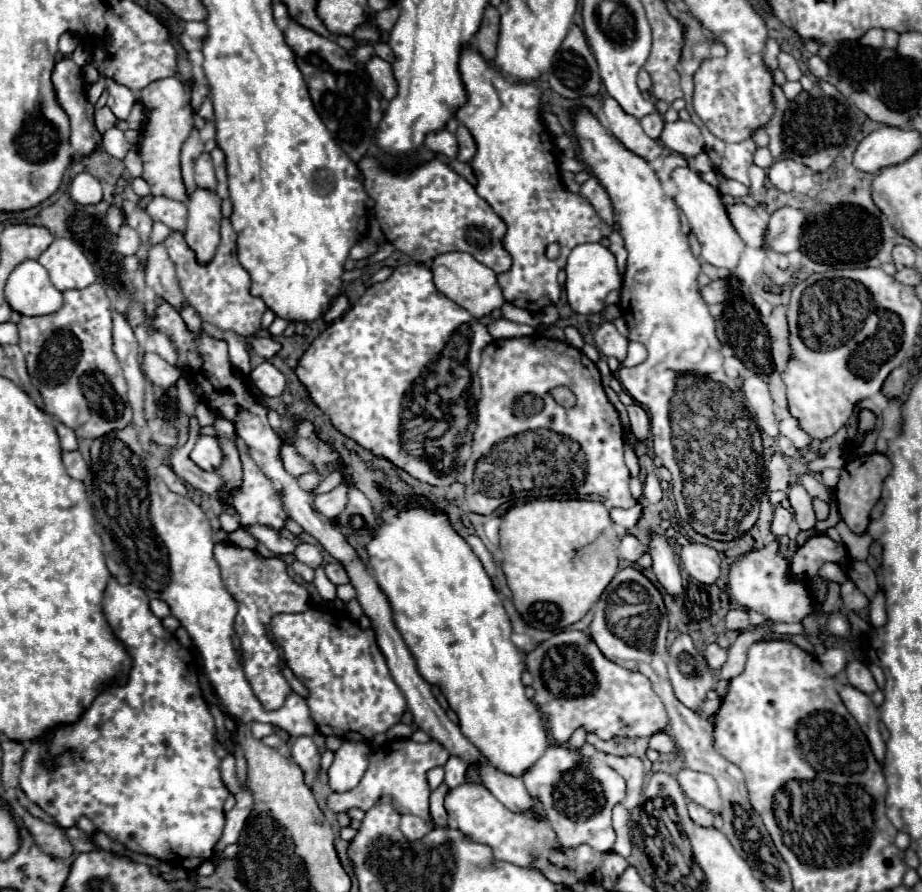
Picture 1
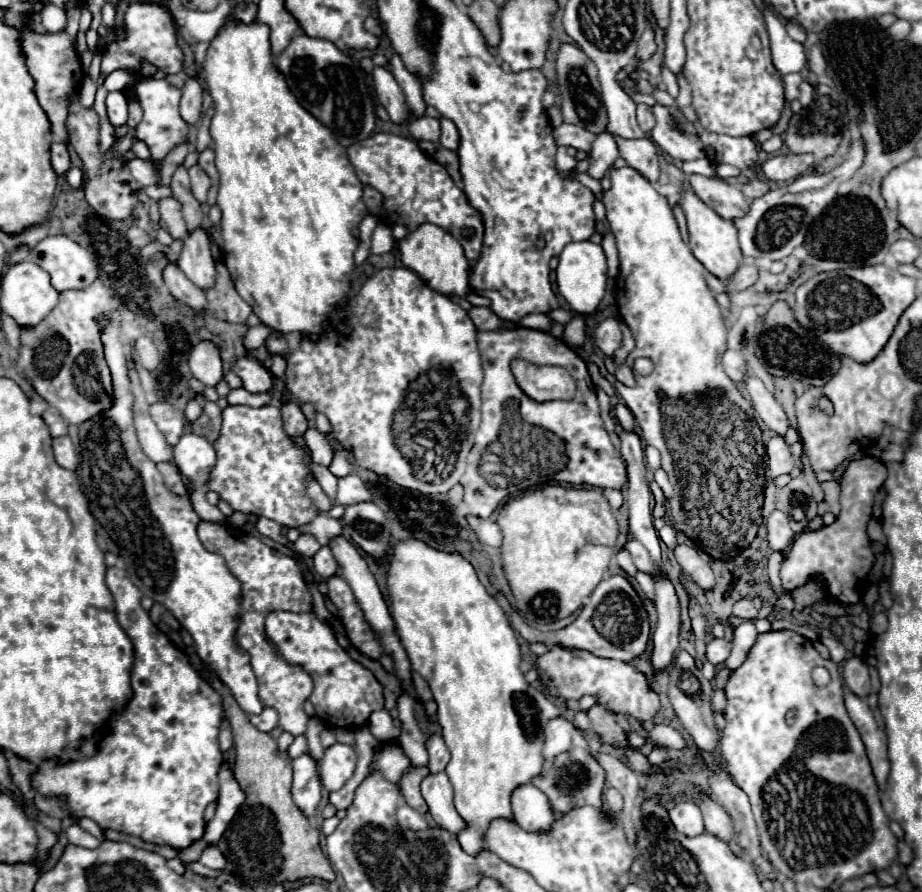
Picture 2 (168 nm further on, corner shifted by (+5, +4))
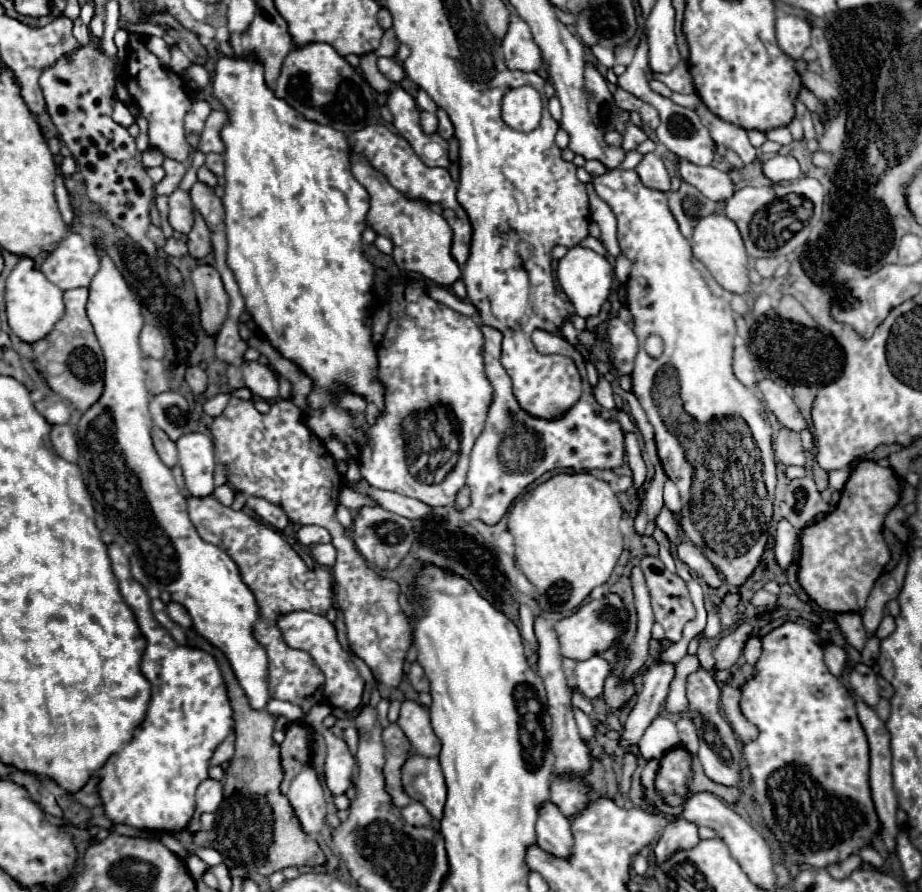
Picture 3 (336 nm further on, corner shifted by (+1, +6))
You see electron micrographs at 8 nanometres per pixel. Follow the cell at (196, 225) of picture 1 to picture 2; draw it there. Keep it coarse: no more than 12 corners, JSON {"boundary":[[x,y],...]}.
{"boundary":[[196,229],[184,239],[176,265],[196,287],[212,289],[216,267],[210,235]]}

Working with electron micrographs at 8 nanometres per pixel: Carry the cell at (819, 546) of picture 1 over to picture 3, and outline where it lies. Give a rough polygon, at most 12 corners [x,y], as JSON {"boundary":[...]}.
{"boundary":[[862,459],[800,537],[798,583],[862,613],[890,561],[890,467]]}

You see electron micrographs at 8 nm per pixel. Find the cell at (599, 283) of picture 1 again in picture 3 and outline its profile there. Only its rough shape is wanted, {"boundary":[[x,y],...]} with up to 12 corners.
{"boundary":[[576,245],[556,275],[580,317],[594,317],[612,291],[614,267]]}

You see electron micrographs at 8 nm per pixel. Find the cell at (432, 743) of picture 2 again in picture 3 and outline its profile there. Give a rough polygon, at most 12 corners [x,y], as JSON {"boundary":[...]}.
{"boundary":[[404,701],[398,719],[414,751],[438,757],[440,739],[430,725],[428,709]]}

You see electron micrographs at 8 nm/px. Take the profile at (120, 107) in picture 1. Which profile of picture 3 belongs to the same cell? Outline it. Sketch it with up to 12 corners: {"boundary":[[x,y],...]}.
{"boundary":[[116,101],[112,119],[130,127],[134,123],[132,113],[122,101]]}

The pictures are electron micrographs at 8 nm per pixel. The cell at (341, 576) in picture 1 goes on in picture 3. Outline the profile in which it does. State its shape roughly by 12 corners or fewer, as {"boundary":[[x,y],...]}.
{"boundary":[[312,545],[310,553],[322,567],[334,567],[334,545]]}

